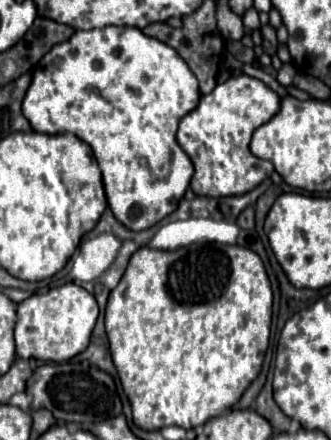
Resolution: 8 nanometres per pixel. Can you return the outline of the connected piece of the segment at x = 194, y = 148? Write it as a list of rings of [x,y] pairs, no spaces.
[[[232,76],[218,84],[210,94],[200,98],[196,110],[180,120],[178,144],[194,162],[194,176],[190,188],[198,196],[236,196],[254,190],[266,180],[274,166],[268,160],[256,158],[248,144],[252,132],[268,122],[280,108],[280,96],[272,92],[264,82],[252,76]]]

